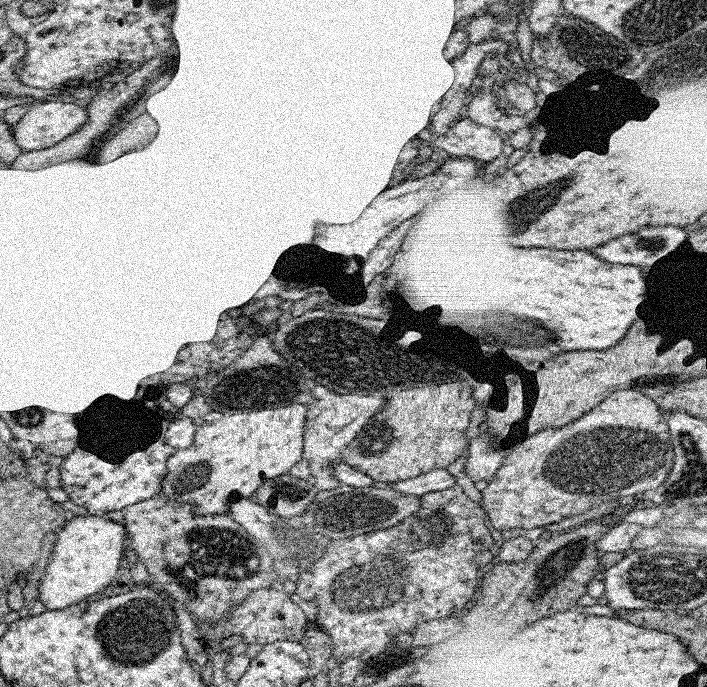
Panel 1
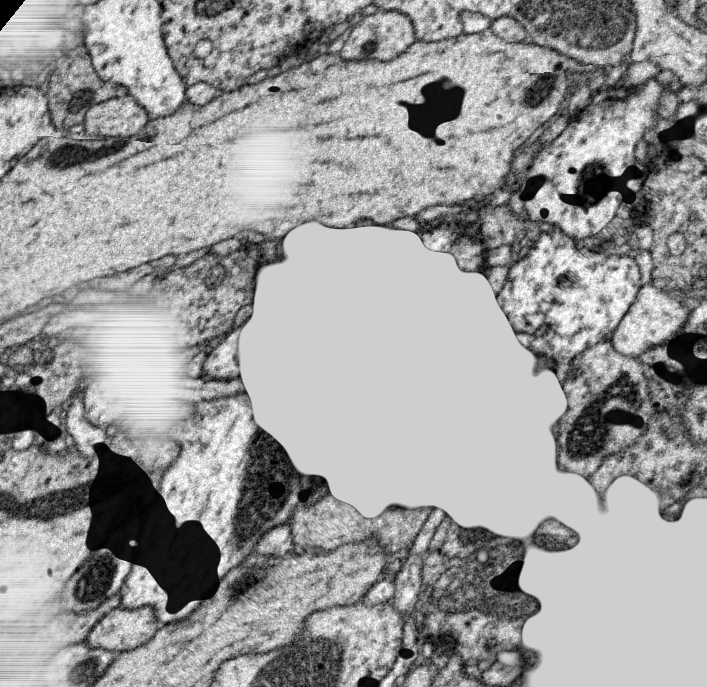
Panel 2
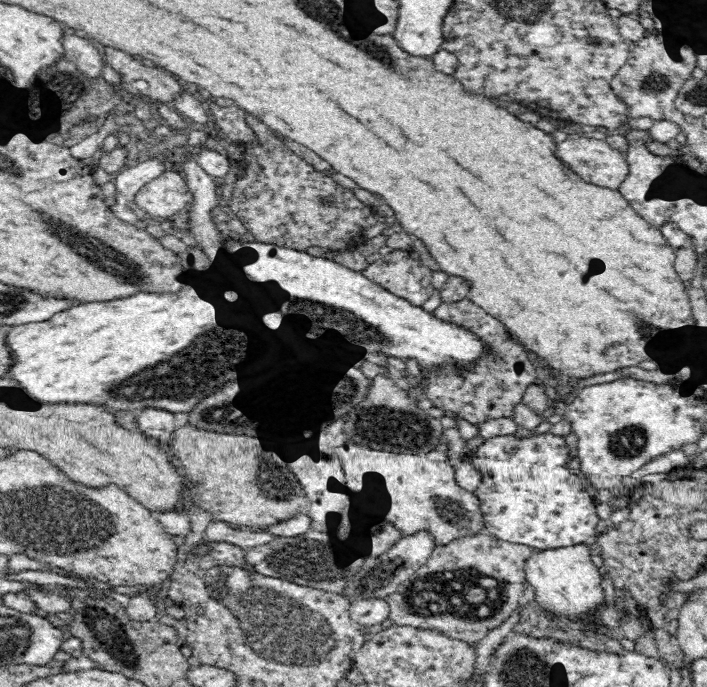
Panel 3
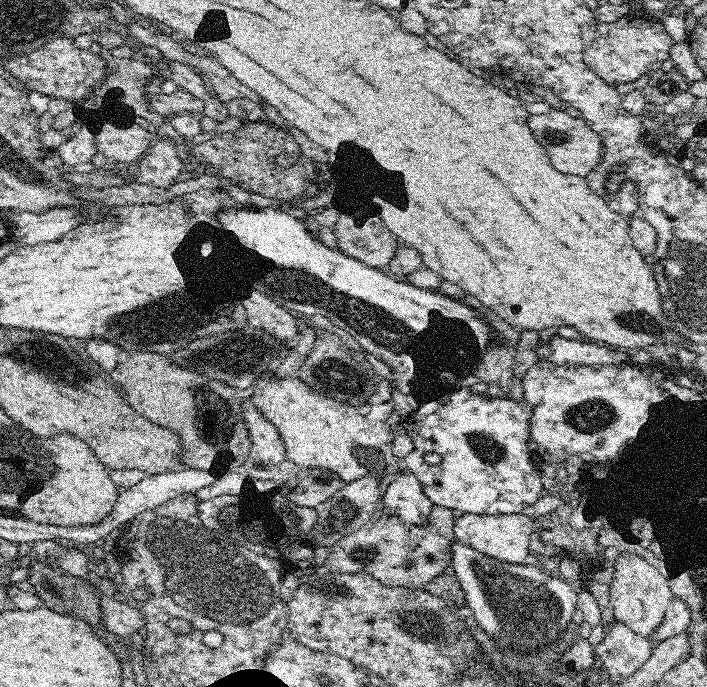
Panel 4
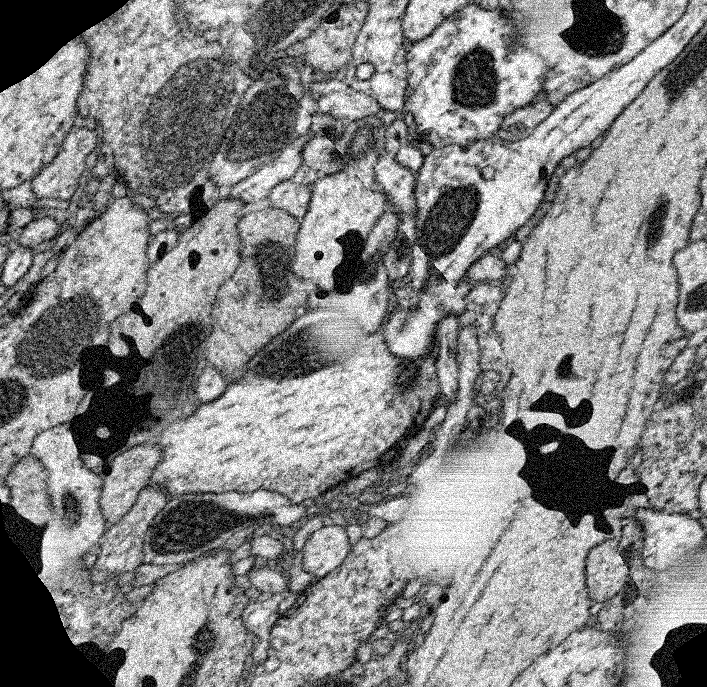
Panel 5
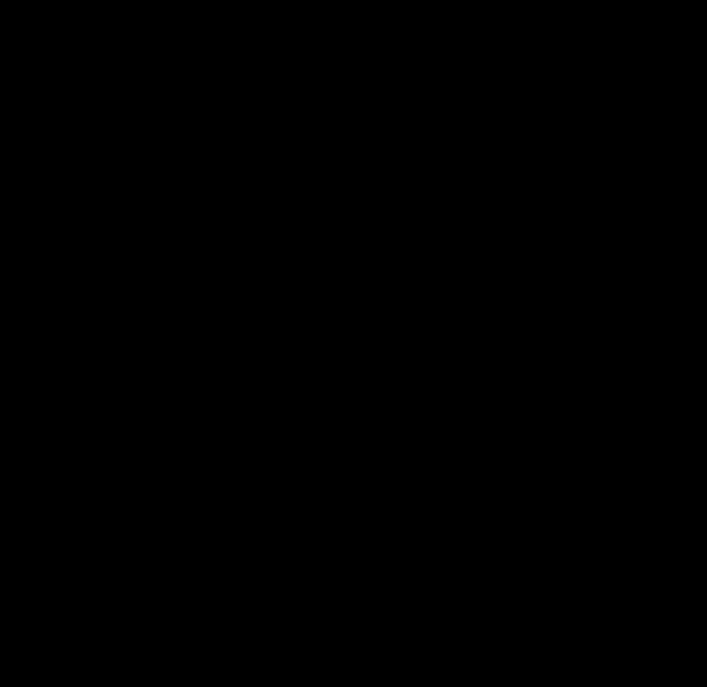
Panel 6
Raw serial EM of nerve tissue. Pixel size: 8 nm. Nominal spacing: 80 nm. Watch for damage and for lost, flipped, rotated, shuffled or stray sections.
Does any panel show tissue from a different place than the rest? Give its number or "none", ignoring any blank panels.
none

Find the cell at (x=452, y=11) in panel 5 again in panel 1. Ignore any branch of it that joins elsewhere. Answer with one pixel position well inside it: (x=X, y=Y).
(x=87, y=554)

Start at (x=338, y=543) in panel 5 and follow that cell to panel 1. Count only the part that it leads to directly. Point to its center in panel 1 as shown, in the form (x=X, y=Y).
(x=468, y=139)

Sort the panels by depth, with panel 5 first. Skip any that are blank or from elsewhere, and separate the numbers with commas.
5, 4, 2, 3, 1

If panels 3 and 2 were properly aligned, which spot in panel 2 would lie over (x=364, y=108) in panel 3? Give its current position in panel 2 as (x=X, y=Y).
(x=165, y=188)

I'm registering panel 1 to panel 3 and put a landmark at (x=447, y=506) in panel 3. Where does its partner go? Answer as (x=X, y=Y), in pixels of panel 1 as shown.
(x=204, y=464)

